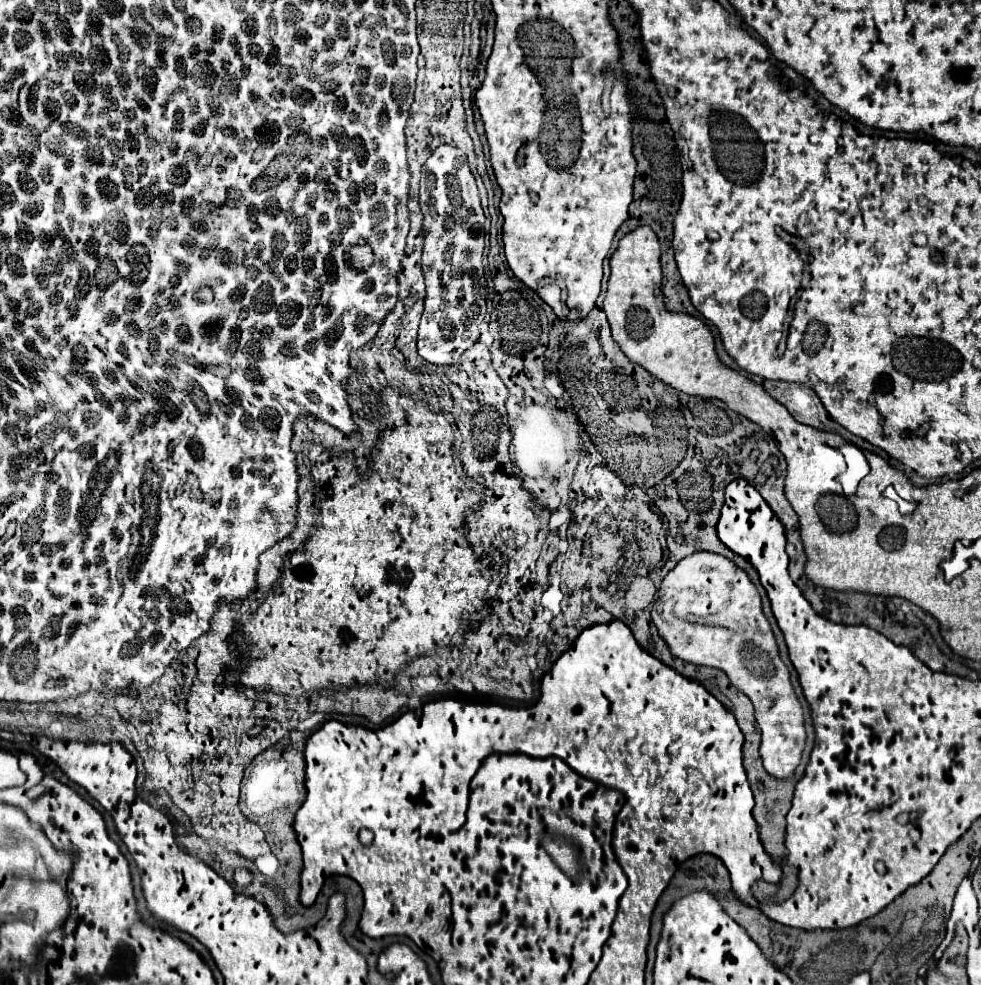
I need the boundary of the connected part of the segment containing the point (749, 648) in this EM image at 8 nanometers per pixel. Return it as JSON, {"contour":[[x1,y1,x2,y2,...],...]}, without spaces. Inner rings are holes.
{"contour":[[695,552,679,560,663,578,657,600,651,608,651,618,675,658,695,666,723,666,731,684,749,696,761,730,759,752,763,766,775,778,789,778,797,768,805,746,803,710,793,692,789,670,779,658,771,626,763,616,759,592,747,572,721,554],[691,626,723,626,723,630,739,630,739,634,747,634,747,642,743,642,743,650,739,650,739,654,723,658,723,654,715,654,715,650,707,650,707,646,699,646,699,642,695,642,695,634,691,634]]}

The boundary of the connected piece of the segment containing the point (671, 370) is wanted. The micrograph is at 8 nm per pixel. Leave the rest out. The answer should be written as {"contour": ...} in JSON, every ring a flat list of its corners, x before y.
{"contour":[[639,226,621,238,617,250,611,256,611,276,603,310,607,314,609,326,613,328,613,340,619,344,625,356,671,388,701,398,719,398,737,414,759,424,763,430,771,430,787,462,795,462,795,458,799,458,799,450,807,450,815,458,819,456,817,476,833,478,835,486,839,486,837,476,843,474,845,460,841,460,843,454,839,448,831,448,827,444,827,432,797,422,785,406,781,406,763,390,761,384,751,382,737,370,721,364,713,346,713,334,703,320,685,312,673,314,665,310,661,300,663,276,659,270,659,254,661,248,655,232,649,226]]}

